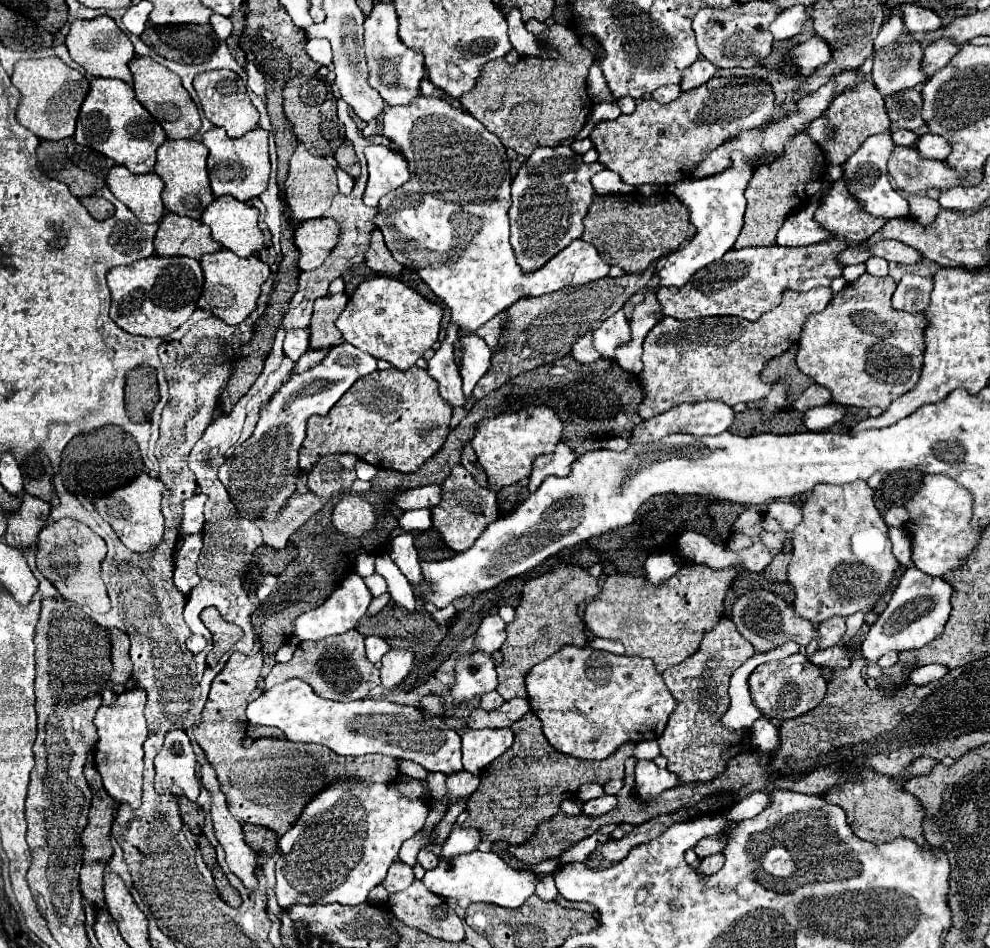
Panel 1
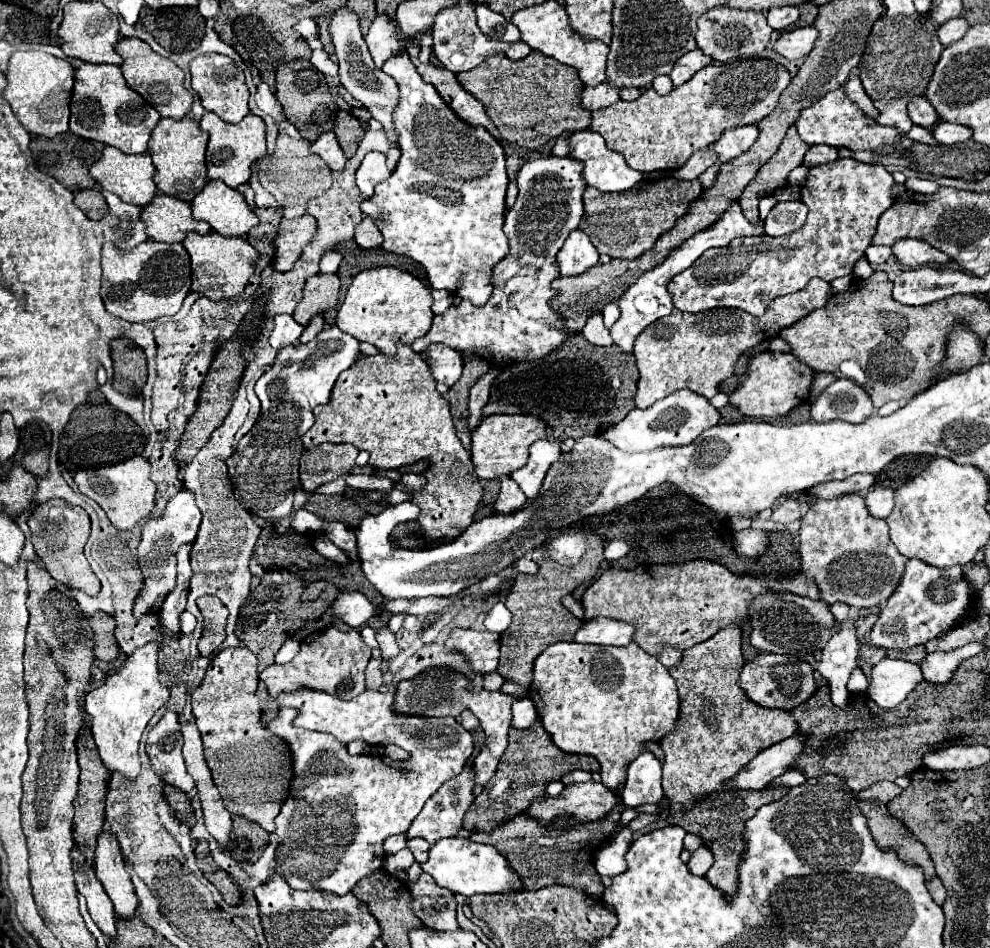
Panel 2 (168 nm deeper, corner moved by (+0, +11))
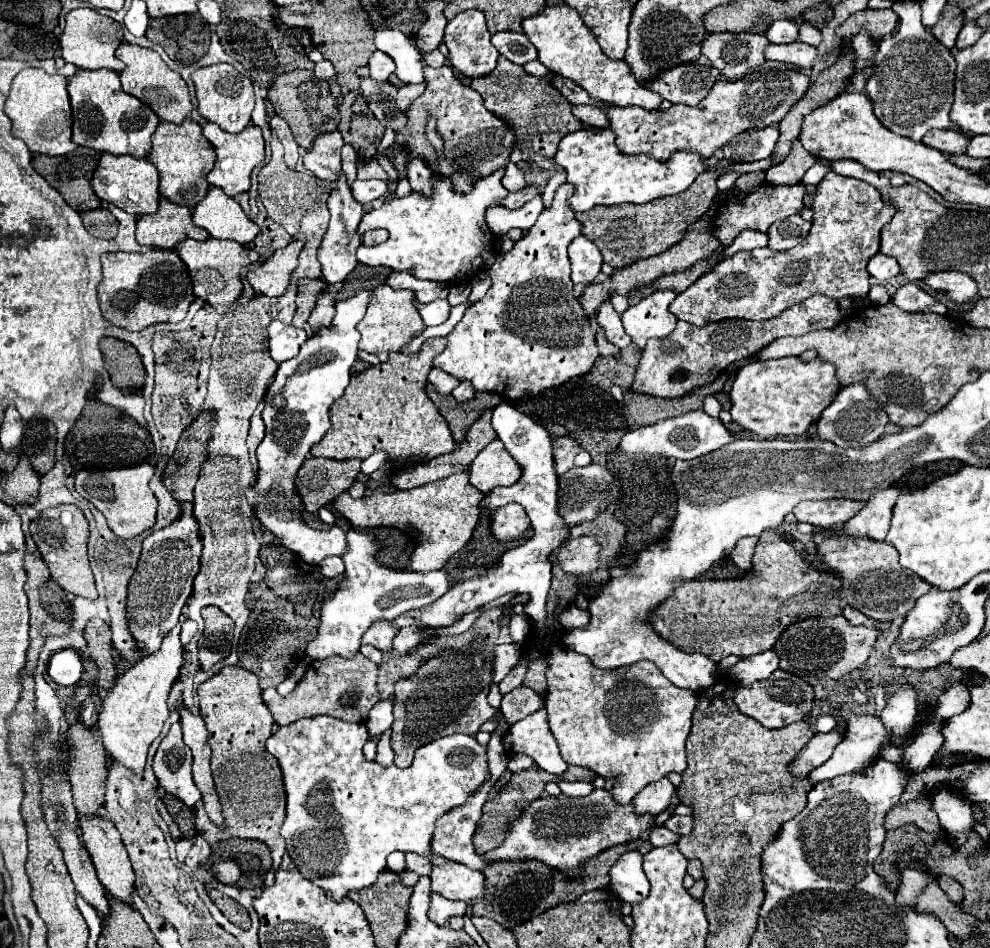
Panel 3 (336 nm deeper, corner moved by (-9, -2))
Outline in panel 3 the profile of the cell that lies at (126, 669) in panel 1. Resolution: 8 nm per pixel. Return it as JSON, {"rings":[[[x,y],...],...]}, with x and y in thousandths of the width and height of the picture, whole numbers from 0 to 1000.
{"rings":[[[93,653],[85,661],[85,674],[91,685],[91,693],[99,699],[101,712],[97,723],[103,727],[113,727],[117,718],[117,701],[113,693],[113,676],[111,676],[111,661],[103,653]]]}

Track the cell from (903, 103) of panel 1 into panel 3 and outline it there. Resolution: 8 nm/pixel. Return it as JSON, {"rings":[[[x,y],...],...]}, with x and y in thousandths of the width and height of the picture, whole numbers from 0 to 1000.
{"rings":[[[941,136],[933,142],[931,151],[943,155],[956,164],[974,164],[974,155],[978,155],[978,142],[966,136]]]}

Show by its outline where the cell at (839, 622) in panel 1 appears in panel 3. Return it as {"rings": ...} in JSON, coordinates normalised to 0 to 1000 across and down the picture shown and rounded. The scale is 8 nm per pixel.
{"rings":[[[855,638],[853,642],[851,642],[851,649],[861,657],[861,659],[871,659],[877,651],[875,649],[871,649],[867,642],[863,642],[861,638]]]}

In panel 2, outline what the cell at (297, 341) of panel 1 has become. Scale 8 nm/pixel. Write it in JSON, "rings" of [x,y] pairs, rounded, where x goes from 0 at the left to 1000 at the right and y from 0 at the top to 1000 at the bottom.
{"rings":[[[282,331],[278,333],[278,346],[274,350],[272,363],[278,369],[284,369],[286,365],[300,365],[302,363],[302,354],[306,350],[306,344],[302,344],[296,333],[292,331]]]}

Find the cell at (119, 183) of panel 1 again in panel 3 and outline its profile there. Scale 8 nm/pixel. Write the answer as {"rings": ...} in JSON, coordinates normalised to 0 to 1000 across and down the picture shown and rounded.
{"rings":[[[103,161],[99,176],[93,187],[93,199],[99,210],[105,210],[133,227],[156,225],[160,220],[160,180],[149,168],[137,168],[133,164],[113,164]]]}

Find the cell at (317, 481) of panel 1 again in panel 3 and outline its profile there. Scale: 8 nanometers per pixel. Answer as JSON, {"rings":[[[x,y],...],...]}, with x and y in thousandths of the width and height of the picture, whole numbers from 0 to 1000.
{"rings":[[[311,482],[299,503],[299,516],[305,524],[305,531],[311,541],[321,541],[323,535],[329,535],[335,531],[345,518],[352,518],[354,512],[358,509],[360,501],[364,499],[364,484],[349,484],[349,486],[339,486],[339,484],[321,484],[321,482]]]}

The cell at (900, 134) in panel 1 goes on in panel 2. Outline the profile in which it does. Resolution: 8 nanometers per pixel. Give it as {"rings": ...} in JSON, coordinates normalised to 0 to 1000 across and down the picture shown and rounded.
{"rings":[[[920,133],[920,137],[914,141],[918,148],[924,148],[924,150],[932,150],[932,152],[946,152],[940,143],[940,139],[936,135],[930,135],[930,133]]]}

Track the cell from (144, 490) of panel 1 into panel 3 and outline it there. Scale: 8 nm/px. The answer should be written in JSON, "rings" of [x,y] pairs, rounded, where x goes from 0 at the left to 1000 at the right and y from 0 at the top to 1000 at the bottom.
{"rings":[[[152,488],[125,493],[125,495],[103,495],[103,497],[79,497],[77,518],[91,528],[109,550],[109,556],[123,569],[133,569],[156,554],[160,528],[152,516],[156,493]]]}

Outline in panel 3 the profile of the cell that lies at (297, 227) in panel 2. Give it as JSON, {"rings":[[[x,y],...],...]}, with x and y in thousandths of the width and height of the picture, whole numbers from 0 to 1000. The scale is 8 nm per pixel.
{"rings":[[[295,254],[291,261],[281,263],[275,271],[271,271],[263,282],[253,284],[248,288],[248,294],[255,301],[255,305],[261,311],[283,313],[291,303],[291,294],[301,277],[305,258],[307,254]]]}

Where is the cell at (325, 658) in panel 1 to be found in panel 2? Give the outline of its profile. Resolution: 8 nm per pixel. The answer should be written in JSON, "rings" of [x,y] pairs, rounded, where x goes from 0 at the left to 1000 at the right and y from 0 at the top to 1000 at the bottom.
{"rings":[[[338,660],[320,665],[304,677],[302,690],[292,700],[274,700],[264,711],[262,717],[270,722],[274,734],[284,730],[294,730],[304,724],[326,728],[338,736],[355,738],[359,732],[369,728],[369,705],[375,694],[375,684],[367,679],[363,665],[342,665]]]}

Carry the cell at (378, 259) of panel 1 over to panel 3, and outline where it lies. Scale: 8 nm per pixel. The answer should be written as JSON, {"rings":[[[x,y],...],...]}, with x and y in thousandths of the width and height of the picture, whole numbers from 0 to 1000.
{"rings":[[[378,242],[378,244],[372,244],[366,248],[366,256],[368,258],[384,258],[392,252],[392,244],[390,242]]]}

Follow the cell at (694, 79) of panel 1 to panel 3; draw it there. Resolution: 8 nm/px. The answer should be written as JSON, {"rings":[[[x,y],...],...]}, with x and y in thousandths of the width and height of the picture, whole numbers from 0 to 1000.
{"rings":[[[709,58],[703,66],[683,69],[675,75],[669,75],[661,85],[648,90],[663,96],[677,109],[705,111],[715,100],[723,83],[727,83],[727,77],[717,71],[715,62]]]}

